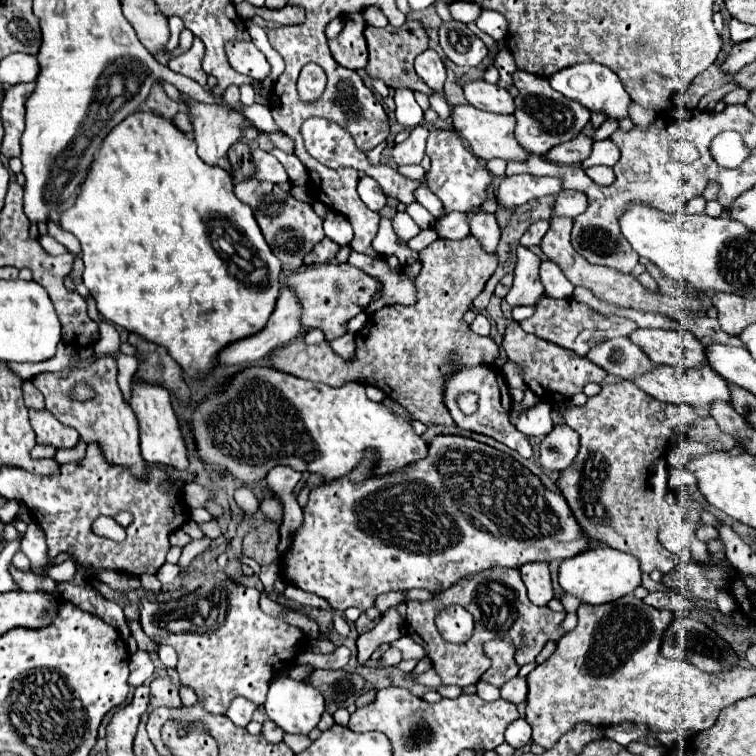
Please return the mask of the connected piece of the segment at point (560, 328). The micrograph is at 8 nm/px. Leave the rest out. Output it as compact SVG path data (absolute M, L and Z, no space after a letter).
M543 296L535 304L535 314L527 320L521 320L519 324L525 332L535 334L535 336L539 336L547 342L559 344L567 350L573 350L579 356L585 356L593 346L597 346L603 340L617 338L617 336L627 336L629 332L633 332L637 328L637 324L633 320L627 320L627 318L621 318L621 316L611 316L611 318L601 316L595 310L591 310L587 304L581 304L573 298L555 300L555 298L549 298L549 296Z

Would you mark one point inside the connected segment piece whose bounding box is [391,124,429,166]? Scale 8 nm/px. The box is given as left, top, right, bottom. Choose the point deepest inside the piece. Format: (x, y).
(411, 151)

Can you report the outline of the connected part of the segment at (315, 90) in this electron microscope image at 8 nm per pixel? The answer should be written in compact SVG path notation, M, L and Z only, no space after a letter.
M317 64L303 66L297 80L297 90L303 102L315 102L325 90L325 72Z

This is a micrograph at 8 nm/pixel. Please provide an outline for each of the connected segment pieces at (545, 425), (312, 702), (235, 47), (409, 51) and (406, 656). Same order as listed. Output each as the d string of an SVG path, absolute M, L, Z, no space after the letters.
M537 402L533 408L525 410L519 416L517 428L519 432L527 434L527 436L545 436L553 430L553 422L551 422L551 406L547 402Z
M277 676L267 694L267 716L287 734L309 734L325 710L319 690L289 676Z
M229 42L227 60L239 74L247 74L253 80L265 80L267 74L271 74L271 66L267 66L265 56L253 42Z
M407 20L401 28L367 26L365 40L369 46L369 62L365 66L365 72L371 78L381 78L389 88L409 88L413 92L419 90L423 94L431 94L431 88L417 76L413 68L413 60L417 58L417 54L427 50L427 44L429 44L427 30L419 20Z
M401 636L399 640L391 642L391 646L395 646L395 648L401 650L403 660L413 660L413 658L415 660L423 660L423 658L427 658L427 652L423 650L423 646L417 644L411 636Z

